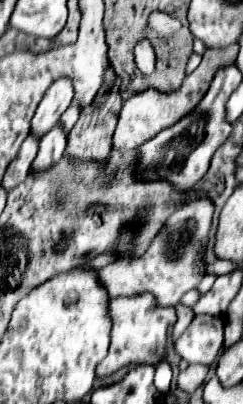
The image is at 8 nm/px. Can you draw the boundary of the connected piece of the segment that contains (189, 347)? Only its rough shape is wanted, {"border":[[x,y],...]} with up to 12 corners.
{"border":[[195,316],[175,342],[189,364],[211,366],[223,316]]}

